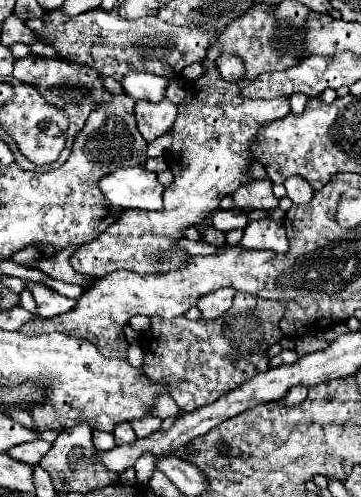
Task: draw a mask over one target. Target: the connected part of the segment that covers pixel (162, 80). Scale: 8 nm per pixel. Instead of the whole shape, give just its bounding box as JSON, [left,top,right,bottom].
[122,71,170,103]

